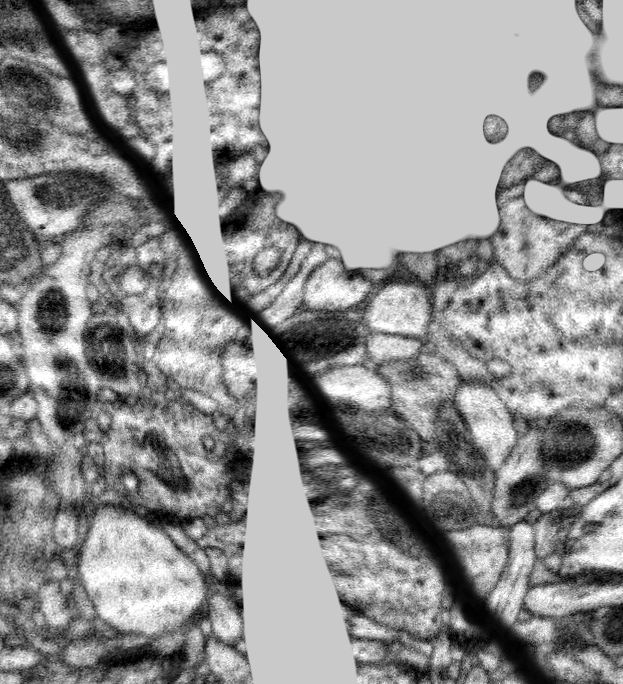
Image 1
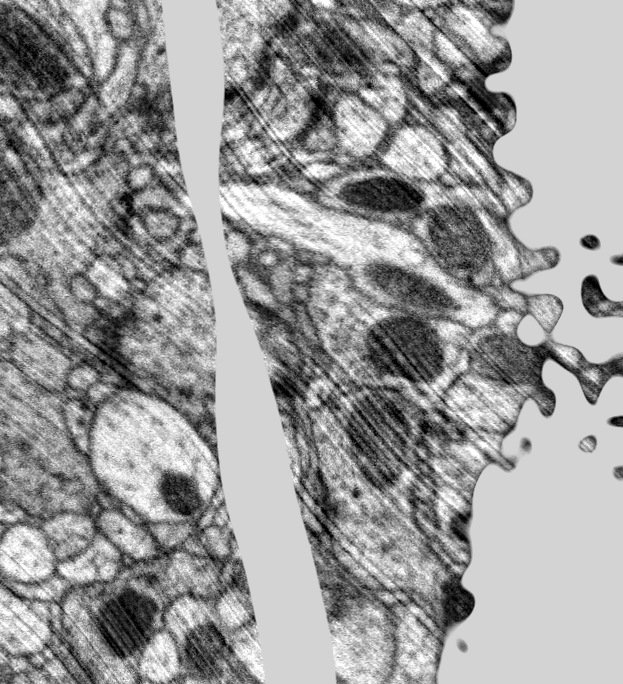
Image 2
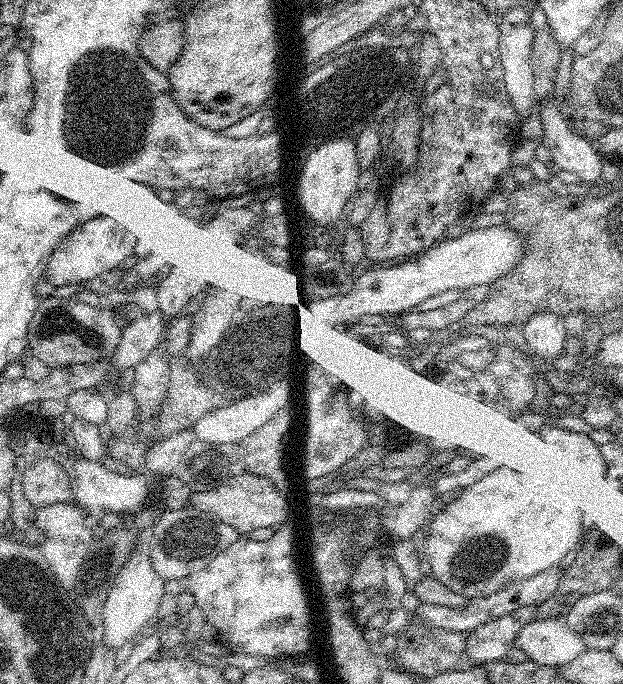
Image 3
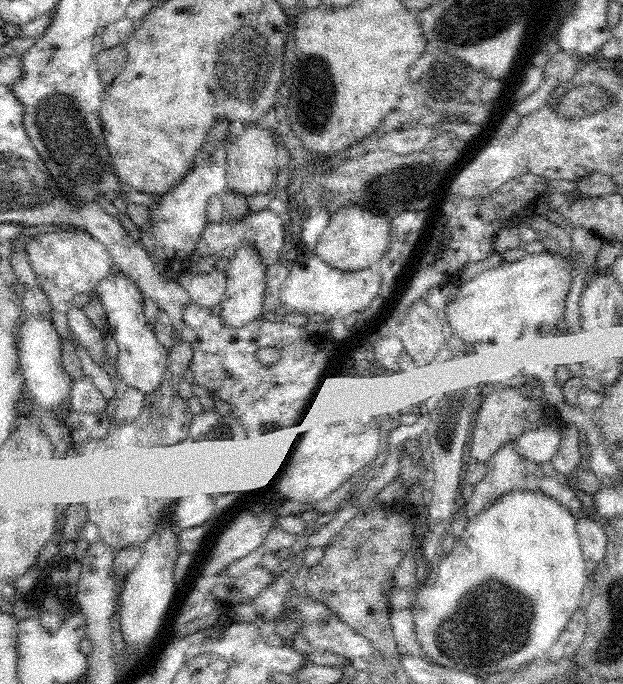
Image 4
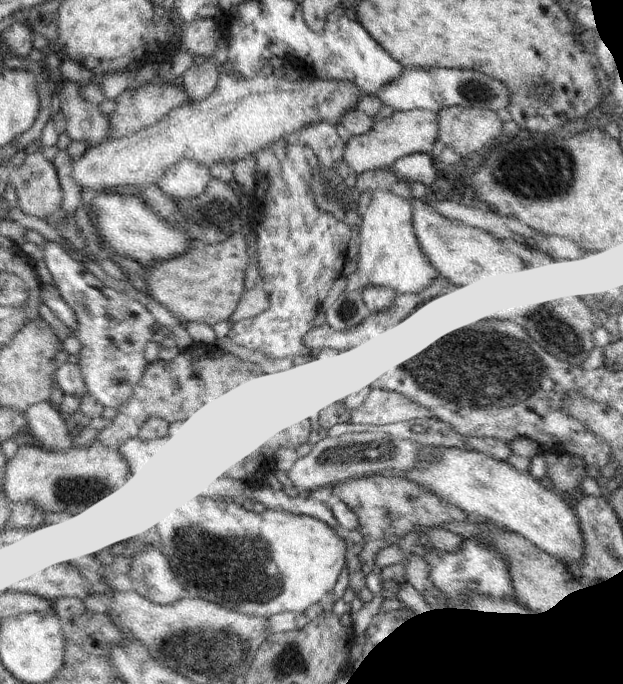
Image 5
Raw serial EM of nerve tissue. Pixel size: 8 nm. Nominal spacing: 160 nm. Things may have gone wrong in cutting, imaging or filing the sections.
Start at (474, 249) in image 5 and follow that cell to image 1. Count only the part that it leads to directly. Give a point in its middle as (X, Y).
(331, 287)

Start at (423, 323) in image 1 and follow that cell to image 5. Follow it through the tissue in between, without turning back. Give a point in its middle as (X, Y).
(388, 249)

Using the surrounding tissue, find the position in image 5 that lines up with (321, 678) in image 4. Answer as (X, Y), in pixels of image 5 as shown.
(64, 394)

